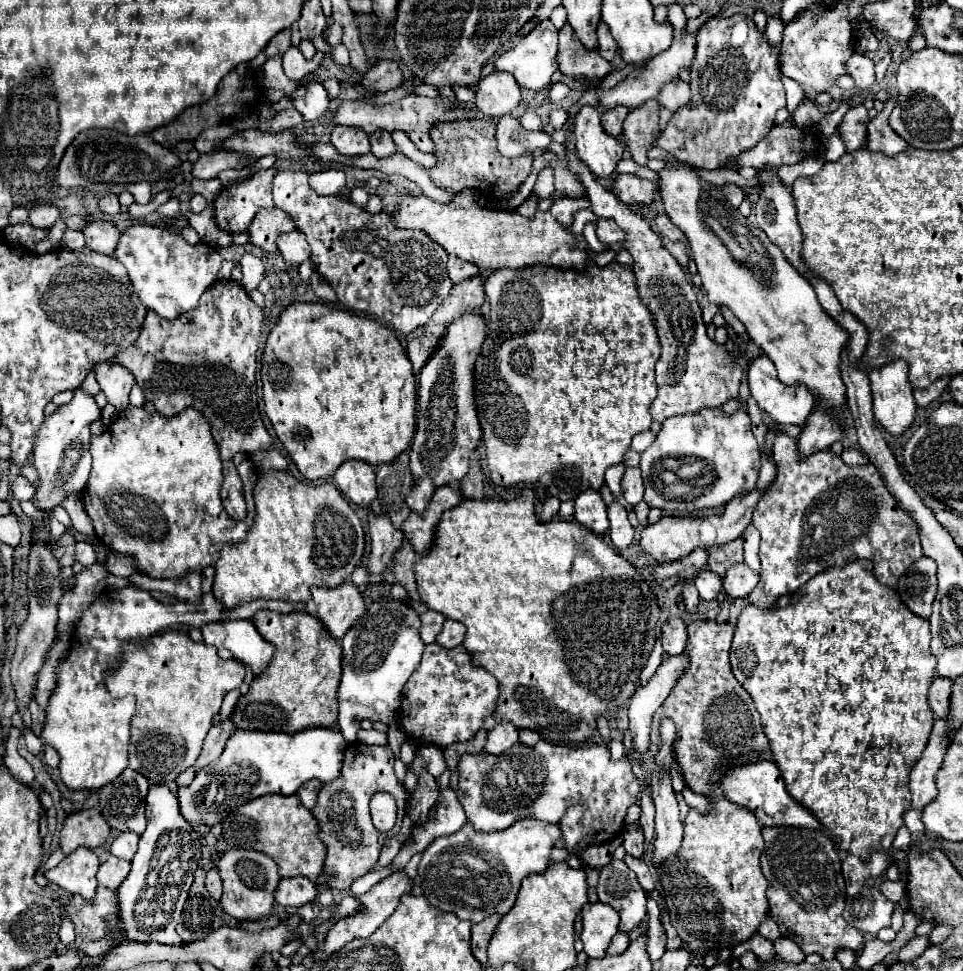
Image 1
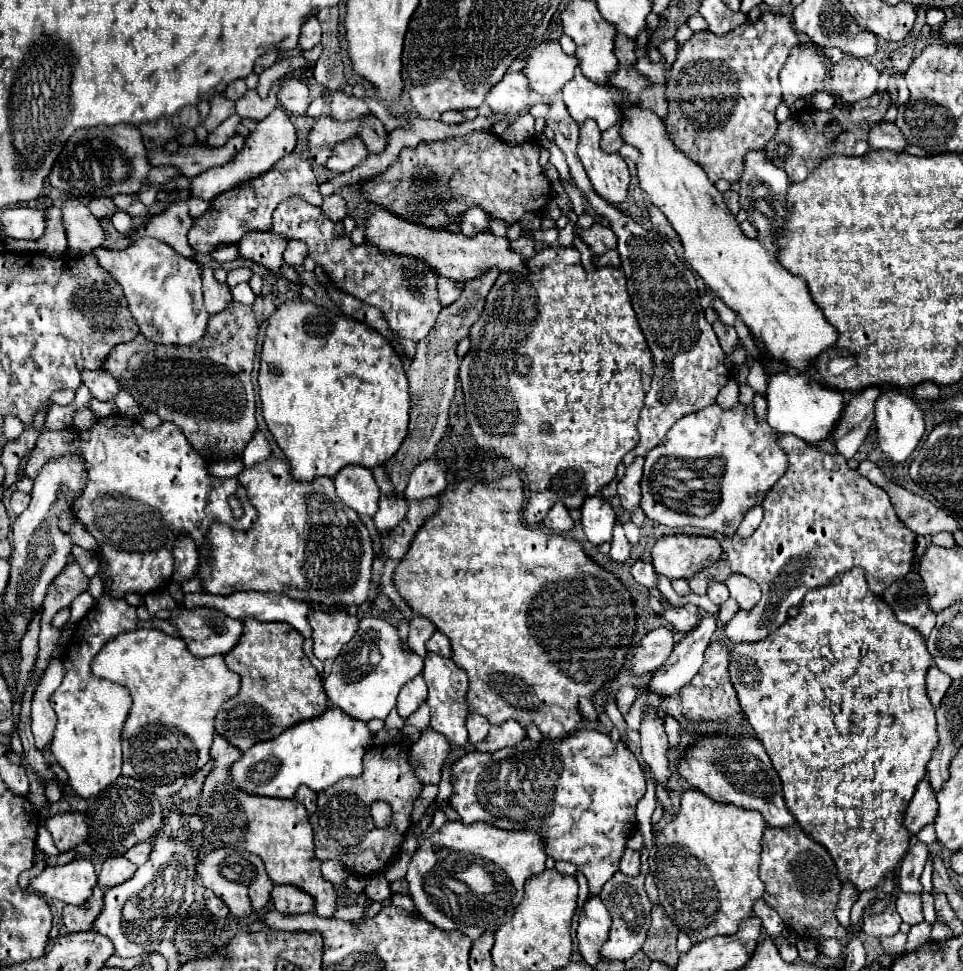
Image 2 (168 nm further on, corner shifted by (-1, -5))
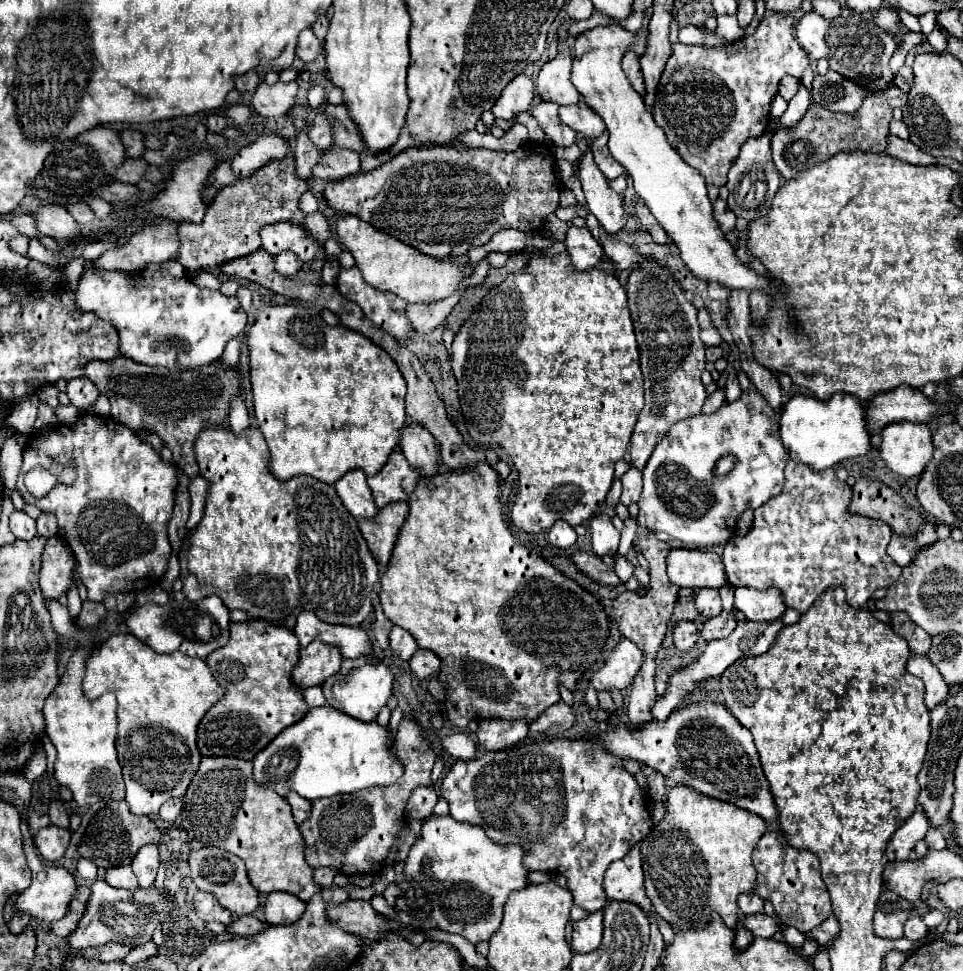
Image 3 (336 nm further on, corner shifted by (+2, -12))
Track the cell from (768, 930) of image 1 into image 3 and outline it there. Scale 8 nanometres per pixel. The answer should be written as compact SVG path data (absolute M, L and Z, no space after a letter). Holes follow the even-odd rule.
M747 892L737 898L737 904L743 914L757 914L763 912L763 900L755 892Z

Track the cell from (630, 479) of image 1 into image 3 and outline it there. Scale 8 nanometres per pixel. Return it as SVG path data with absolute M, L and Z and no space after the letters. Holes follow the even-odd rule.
M629 468L627 474L621 478L623 482L623 494L621 494L621 502L625 506L629 506L631 502L637 502L639 496L641 496L641 486L643 486L643 480L641 480L641 472L637 468Z

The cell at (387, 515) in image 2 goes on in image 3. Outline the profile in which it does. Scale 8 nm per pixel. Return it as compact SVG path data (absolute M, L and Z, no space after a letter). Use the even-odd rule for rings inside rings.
M397 448L391 452L385 466L375 476L367 478L367 484L373 490L377 508L383 508L385 504L391 504L395 500L407 500L407 494L413 492L417 478L419 470L411 468L403 452Z

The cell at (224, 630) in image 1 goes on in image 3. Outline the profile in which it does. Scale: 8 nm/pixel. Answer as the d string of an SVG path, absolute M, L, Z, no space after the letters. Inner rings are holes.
M205 596L197 602L169 600L165 606L145 604L135 606L125 616L127 630L151 648L161 652L183 652L193 658L207 658L213 650L229 642L229 610L217 596Z

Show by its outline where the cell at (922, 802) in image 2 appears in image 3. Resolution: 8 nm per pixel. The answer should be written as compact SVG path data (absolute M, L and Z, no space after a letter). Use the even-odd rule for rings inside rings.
M915 810L913 816L901 828L897 828L895 834L891 836L891 840L887 844L889 862L911 858L915 842L925 838L927 830L929 830L929 822L927 822L925 812L923 810Z

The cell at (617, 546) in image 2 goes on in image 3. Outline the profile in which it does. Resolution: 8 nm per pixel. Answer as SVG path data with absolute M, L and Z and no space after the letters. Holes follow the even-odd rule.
M625 556L617 558L617 562L615 562L615 566L613 566L613 568L615 568L615 574L619 576L619 580L621 580L623 584L633 576L633 570L635 570L635 568L633 568L633 564L631 564Z

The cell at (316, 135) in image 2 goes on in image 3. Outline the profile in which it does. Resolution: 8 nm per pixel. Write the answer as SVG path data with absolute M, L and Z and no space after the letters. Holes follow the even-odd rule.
M301 130L297 134L297 142L295 142L295 172L301 180L307 180L311 176L311 168L319 162L321 158L321 150L317 150L311 140L307 138L307 134Z

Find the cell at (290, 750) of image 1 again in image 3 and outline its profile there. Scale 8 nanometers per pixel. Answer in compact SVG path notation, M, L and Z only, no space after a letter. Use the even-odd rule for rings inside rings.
M321 706L311 708L303 720L285 728L285 732L253 758L253 776L279 796L287 796L293 790L313 802L369 786L395 784L403 776L403 764L395 754L387 726L379 726L375 720L361 724L353 716Z

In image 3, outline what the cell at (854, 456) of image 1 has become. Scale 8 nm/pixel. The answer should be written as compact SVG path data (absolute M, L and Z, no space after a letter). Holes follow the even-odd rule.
M863 476L853 484L853 500L849 504L849 512L879 518L897 530L903 538L915 538L919 524L927 520L925 514L909 508L905 500L895 494L895 490Z

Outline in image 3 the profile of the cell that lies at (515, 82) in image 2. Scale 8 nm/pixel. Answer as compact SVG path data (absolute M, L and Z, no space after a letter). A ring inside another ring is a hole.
M521 74L511 80L511 84L509 84L509 88L505 88L505 92L501 92L501 96L495 102L495 106L491 108L491 112L495 114L495 118L511 120L521 112L527 112L529 106L533 104L533 98L535 98L533 80L525 74Z

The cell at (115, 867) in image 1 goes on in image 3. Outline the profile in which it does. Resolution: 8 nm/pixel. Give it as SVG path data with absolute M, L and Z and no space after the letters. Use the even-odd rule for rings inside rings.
M117 866L117 868L109 868L107 870L107 878L105 882L113 888L125 888L125 890L137 890L137 878L131 870L131 866Z

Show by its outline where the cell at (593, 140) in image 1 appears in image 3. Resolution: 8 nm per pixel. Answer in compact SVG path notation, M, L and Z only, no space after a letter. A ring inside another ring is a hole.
M591 152L583 154L579 178L583 184L589 212L599 220L601 228L607 234L619 232L627 222L625 210L623 210L623 196L609 188L609 182L593 162Z

